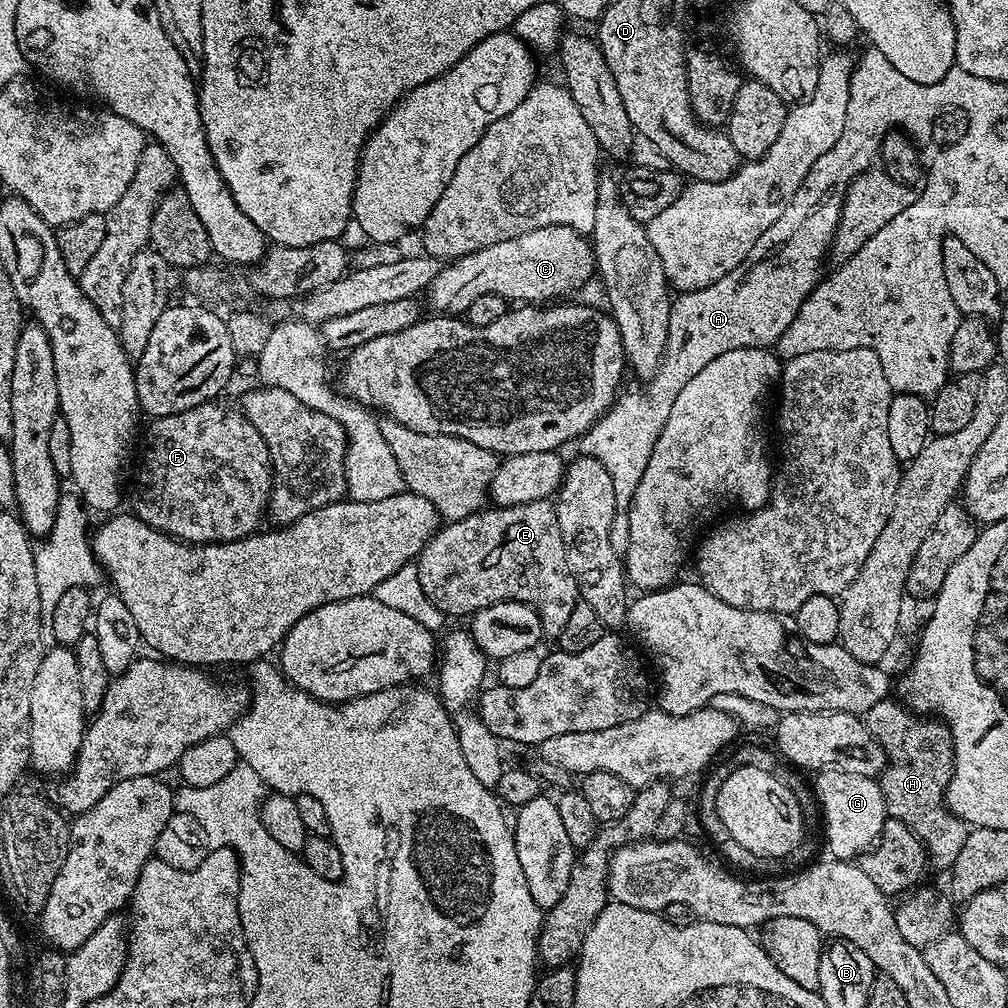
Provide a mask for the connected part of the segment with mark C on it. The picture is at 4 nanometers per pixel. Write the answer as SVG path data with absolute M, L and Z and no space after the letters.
M542 226L526 234L488 244L485 248L445 263L439 274L428 283L426 295L433 313L464 314L467 313L470 302L474 302L474 298L482 298L482 294L498 294L509 302L552 302L567 297L564 296L567 292L575 293L583 288L584 283L593 279L593 276L592 246L581 233L566 226Z

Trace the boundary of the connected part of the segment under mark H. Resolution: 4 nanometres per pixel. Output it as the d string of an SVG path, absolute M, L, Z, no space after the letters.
M892 699L874 702L862 716L884 751L886 763L878 777L884 805L891 819L903 822L920 839L931 867L951 869L970 831L969 825L950 811L944 798L954 770L952 735L939 719L925 718L899 699Z

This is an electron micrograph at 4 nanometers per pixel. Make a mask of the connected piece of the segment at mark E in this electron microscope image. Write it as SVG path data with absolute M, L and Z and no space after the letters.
M535 500L529 504L515 504L513 508L503 506L492 506L492 509L490 508L475 512L473 516L445 523L433 536L432 541L420 551L415 566L418 570L418 582L422 582L422 590L426 594L426 598L430 598L430 602L434 602L434 606L438 606L438 610L442 610L445 617L448 618L452 618L452 616L465 616L465 618L468 618L475 614L479 608L485 608L491 604L506 602L507 600L517 600L519 604L529 604L539 614L545 637L560 637L571 612L574 610L574 606L578 603L578 593L576 591L576 579L568 565L568 551L564 545L562 530L558 530L558 514L556 513L555 503L552 500Z

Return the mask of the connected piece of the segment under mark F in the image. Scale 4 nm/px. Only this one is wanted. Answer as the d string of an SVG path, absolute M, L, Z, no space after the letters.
M220 403L199 404L185 412L157 416L151 421L152 425L148 428L148 449L144 452L144 465L140 468L140 477L136 480L136 488L140 491L140 497L136 500L134 514L152 528L157 528L167 536L175 536L177 540L183 540L185 544L225 544L231 540L241 540L253 535L261 527L260 519L265 519L268 511L268 499L272 493L272 459L266 442L262 434L254 430L254 426L245 418L243 412L235 407L227 408L226 405Z

